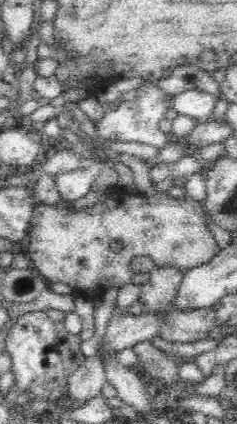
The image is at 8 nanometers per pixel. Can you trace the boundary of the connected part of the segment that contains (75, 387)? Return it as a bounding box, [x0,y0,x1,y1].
[64,357,106,406]

